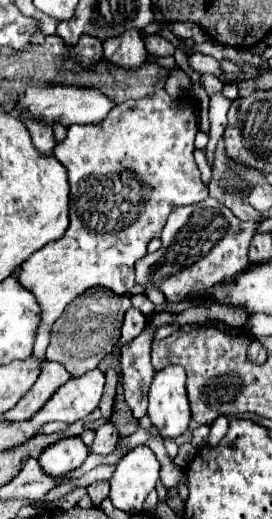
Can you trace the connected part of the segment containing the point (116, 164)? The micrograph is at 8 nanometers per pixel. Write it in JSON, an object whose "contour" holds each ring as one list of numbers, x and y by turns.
{"contour":[[161,89,153,97,125,101,97,125,71,125,67,129,67,139,57,143,55,159,59,159,69,173,71,223,63,239,47,243,17,269,19,283,37,297,41,307,41,325,35,337,37,357,45,357,45,349,51,339,51,325,75,297,79,297,85,289,99,285,111,289,115,295,127,293,135,285,135,261,145,257,147,243,161,235,167,215,175,207,207,199,207,187,203,185,201,173,193,159,193,141,197,131,199,121,195,99,171,99,167,91]]}

